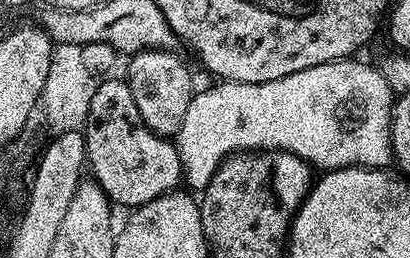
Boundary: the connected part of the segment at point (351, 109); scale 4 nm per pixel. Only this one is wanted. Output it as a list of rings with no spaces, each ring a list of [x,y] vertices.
[[[355,57],[339,58],[337,62],[318,64],[314,68],[306,68],[302,72],[290,72],[290,76],[282,76],[282,80],[266,80],[262,84],[246,84],[245,82],[217,81],[216,86],[208,86],[205,90],[197,89],[190,100],[190,108],[186,108],[186,116],[182,116],[180,130],[174,136],[176,151],[180,153],[180,172],[183,183],[192,192],[203,192],[210,184],[214,172],[231,154],[241,152],[259,152],[262,150],[285,150],[298,156],[309,166],[321,171],[341,170],[347,166],[362,166],[365,168],[384,168],[393,161],[392,141],[390,140],[390,120],[392,119],[392,103],[394,93],[379,69],[367,66],[364,62],[356,62]]]

